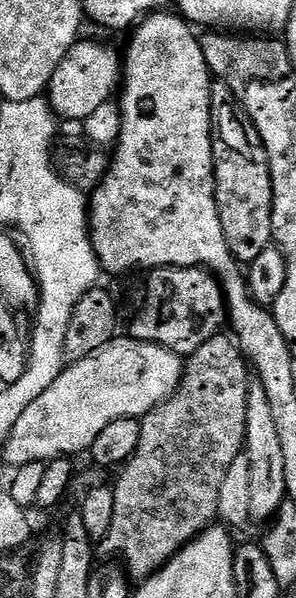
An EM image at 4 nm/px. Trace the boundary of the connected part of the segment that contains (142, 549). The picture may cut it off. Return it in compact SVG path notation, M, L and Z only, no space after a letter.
M218 333L206 340L202 348L187 355L184 376L176 393L163 406L157 406L140 419L142 437L138 439L138 448L132 459L119 471L120 479L112 486L114 520L102 543L103 553L105 550L112 554L108 556L118 556L133 579L143 580L157 574L187 542L193 542L217 521L222 480L226 480L230 464L241 458L246 450L248 370L250 374L250 363L235 337Z

